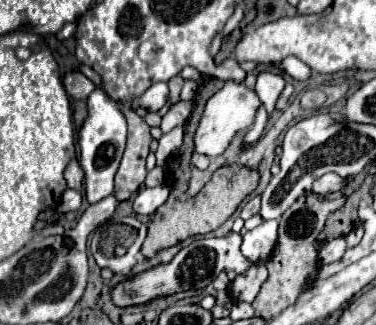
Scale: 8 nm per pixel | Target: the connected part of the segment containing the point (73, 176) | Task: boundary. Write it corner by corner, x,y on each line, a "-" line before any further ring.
72,160
64,172
66,176
66,182
68,182
68,188
74,188
74,190
82,190
82,180
84,180
84,172
82,168
78,166
78,160

